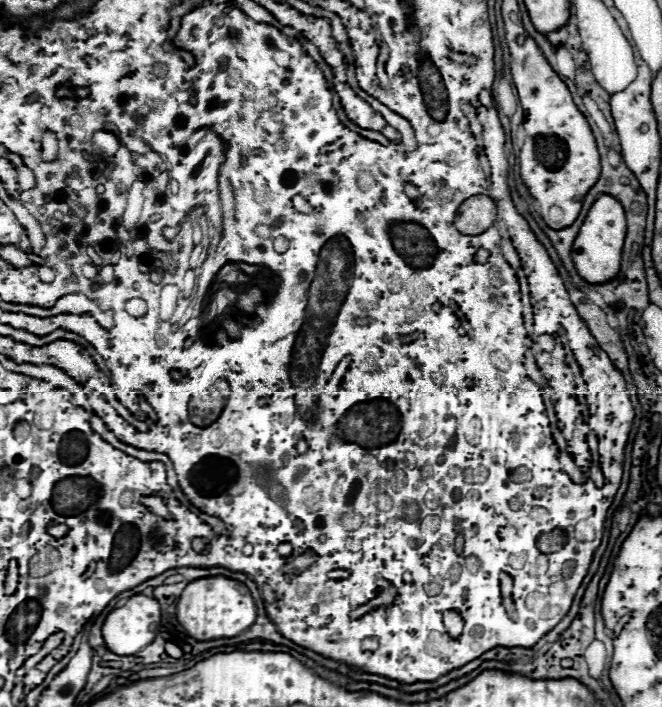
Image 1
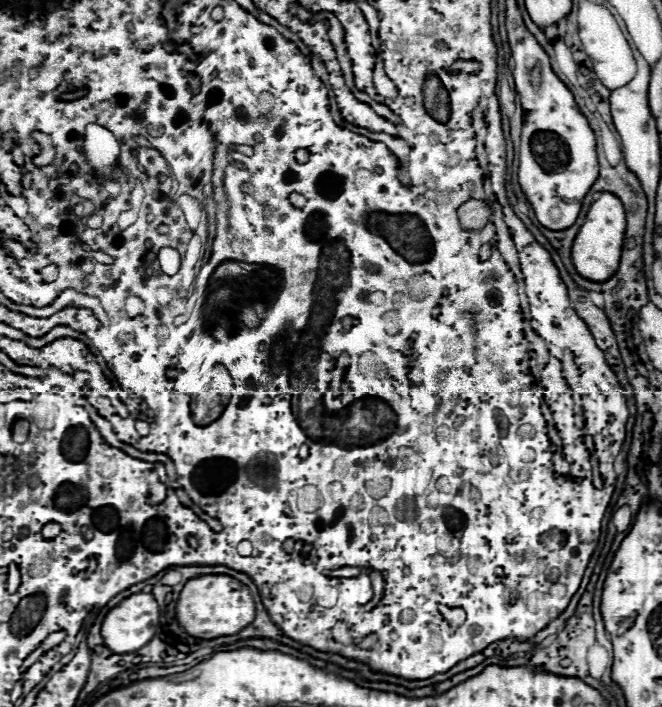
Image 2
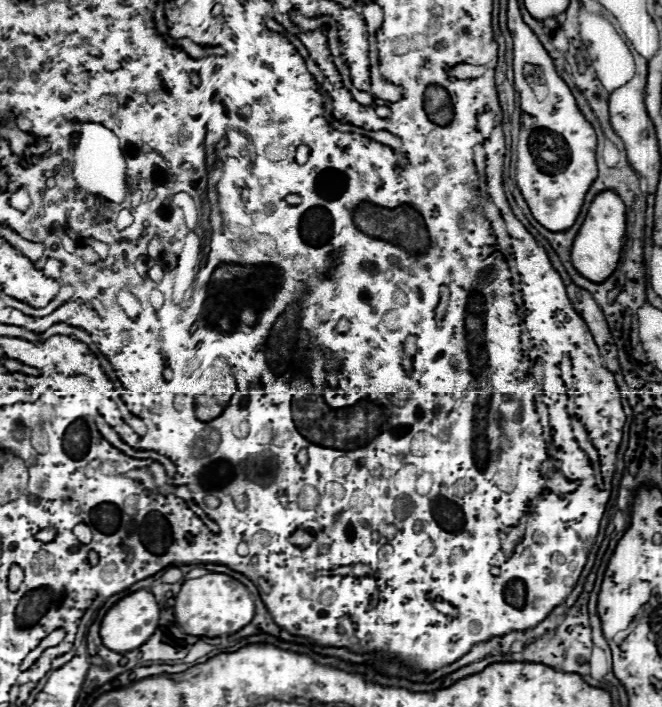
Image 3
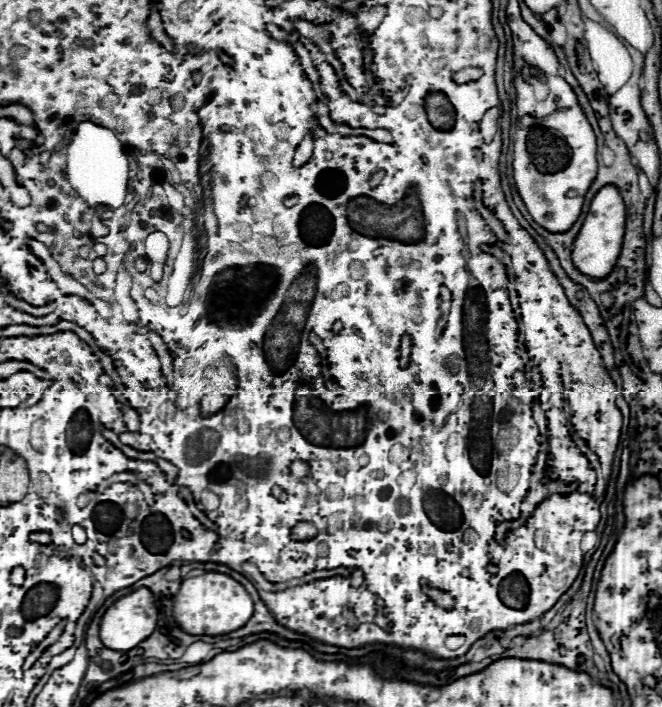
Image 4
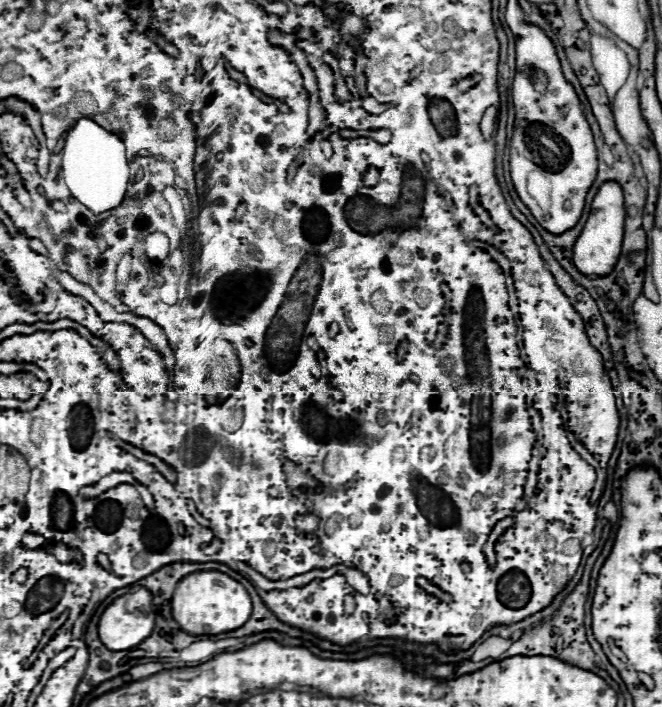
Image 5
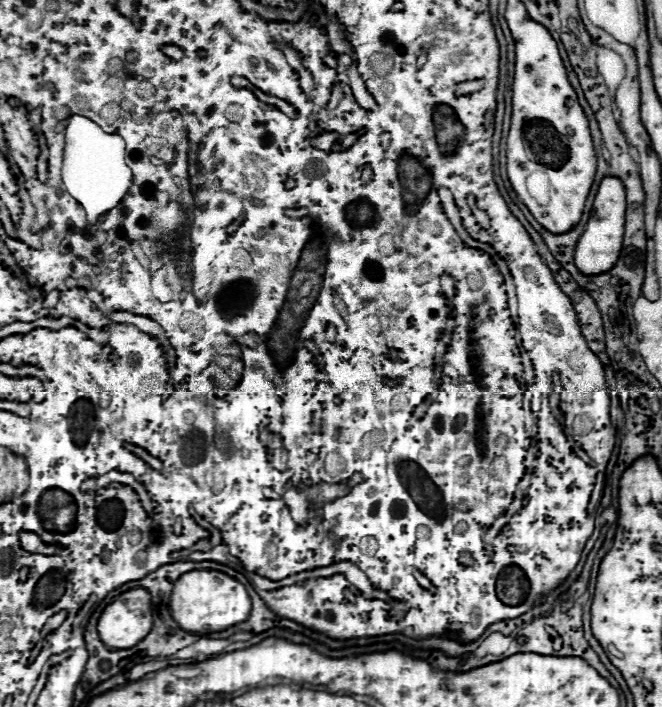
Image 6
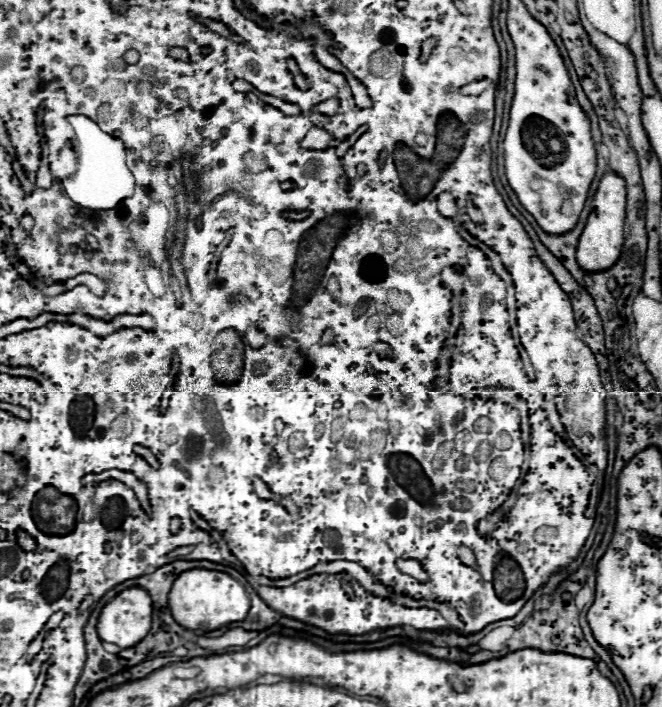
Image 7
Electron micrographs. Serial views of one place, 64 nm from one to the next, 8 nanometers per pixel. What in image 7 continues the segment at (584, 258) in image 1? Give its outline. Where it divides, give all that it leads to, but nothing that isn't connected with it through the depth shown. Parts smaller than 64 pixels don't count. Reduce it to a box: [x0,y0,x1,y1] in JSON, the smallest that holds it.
[576,174,626,272]

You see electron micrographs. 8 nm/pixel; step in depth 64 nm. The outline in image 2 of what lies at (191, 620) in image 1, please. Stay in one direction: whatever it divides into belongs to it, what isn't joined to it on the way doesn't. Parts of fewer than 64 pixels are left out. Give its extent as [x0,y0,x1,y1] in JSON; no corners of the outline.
[176,574,256,638]

